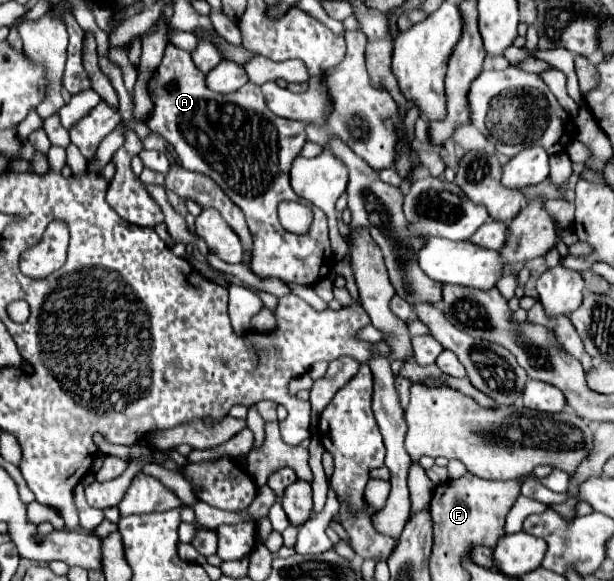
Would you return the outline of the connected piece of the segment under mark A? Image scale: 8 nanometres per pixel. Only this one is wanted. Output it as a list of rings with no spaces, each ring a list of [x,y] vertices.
[[[174,45],[166,47],[156,71],[152,101],[154,109],[146,125],[176,149],[184,169],[212,177],[242,209],[254,241],[252,273],[258,277],[276,277],[284,283],[314,285],[332,271],[334,255],[328,241],[326,215],[318,207],[312,207],[314,221],[302,235],[286,231],[276,215],[280,201],[302,203],[290,189],[288,171],[306,143],[306,121],[274,115],[266,107],[260,87],[254,83],[246,83],[230,95],[212,93],[206,85],[206,75],[194,65],[192,57]]]

